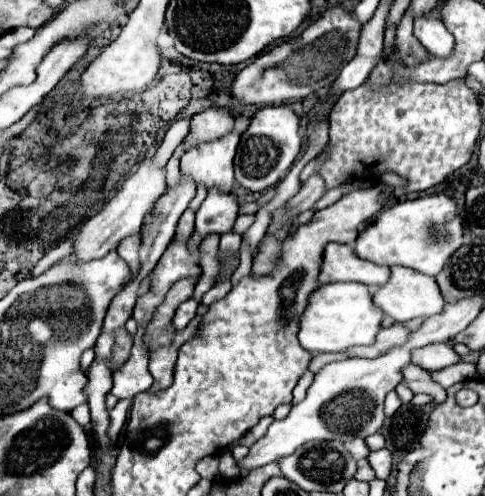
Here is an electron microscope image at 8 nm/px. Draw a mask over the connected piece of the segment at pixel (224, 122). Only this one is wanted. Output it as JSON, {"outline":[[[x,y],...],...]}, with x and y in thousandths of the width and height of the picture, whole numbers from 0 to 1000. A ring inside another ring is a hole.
{"outline":[[[439,214],[406,234],[394,234],[394,274],[390,294],[402,294],[414,282],[452,278],[460,266],[472,266],[485,250],[485,234],[468,214]]]}

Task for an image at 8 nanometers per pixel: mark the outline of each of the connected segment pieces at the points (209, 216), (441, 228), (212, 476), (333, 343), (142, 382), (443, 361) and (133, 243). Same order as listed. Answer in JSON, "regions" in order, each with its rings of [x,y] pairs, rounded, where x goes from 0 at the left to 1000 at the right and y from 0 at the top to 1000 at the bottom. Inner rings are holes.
{"regions":[[[[435,379],[427,387],[423,407],[406,423],[402,472],[390,488],[390,496],[406,500],[414,480],[427,472],[476,468],[489,427],[493,427],[493,411],[489,411],[489,395],[480,387],[452,387],[447,379]]],[[[918,391],[872,395],[860,403],[814,407],[794,419],[732,484],[732,512],[748,524],[790,536],[839,536],[880,556],[897,556],[946,496],[955,492],[955,444],[942,431],[942,411]]],[[[423,919],[406,931],[402,940],[406,956],[414,964],[427,964],[427,968],[447,968],[452,964],[452,948],[447,948],[447,919]]],[[[682,569],[658,577],[616,637],[616,690],[637,710],[707,710],[736,694],[769,694],[790,629],[765,613],[765,585],[740,569]]],[[[285,659],[274,683],[270,720],[247,744],[233,750],[229,792],[243,804],[274,802],[282,790],[301,788],[315,770],[305,746],[307,716],[297,704],[285,704],[295,702],[291,681],[297,669],[295,661]]],[[[885,694],[847,710],[847,730],[872,746],[909,746],[918,738],[942,734],[951,722],[926,694]]],[[[287,472],[262,476],[262,480],[241,496],[245,516],[270,536],[274,548],[278,548],[278,540],[287,540],[287,528],[282,528],[282,500],[287,500]]]]}

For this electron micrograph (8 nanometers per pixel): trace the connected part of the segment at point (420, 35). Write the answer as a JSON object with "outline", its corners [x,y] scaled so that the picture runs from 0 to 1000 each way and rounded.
{"outline":[[[856,32],[852,69],[897,113],[926,113],[938,89],[913,44],[889,32]]]}

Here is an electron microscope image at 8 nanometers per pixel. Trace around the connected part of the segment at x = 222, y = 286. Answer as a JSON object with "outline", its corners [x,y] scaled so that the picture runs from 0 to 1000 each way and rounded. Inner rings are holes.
{"outline":[[[468,560],[468,565],[460,565],[460,569],[443,573],[443,577],[439,577],[423,597],[419,597],[419,605],[414,605],[414,609],[419,609],[423,617],[435,617],[439,609],[456,605],[472,585],[476,585],[476,573],[472,573],[472,560]]]}

